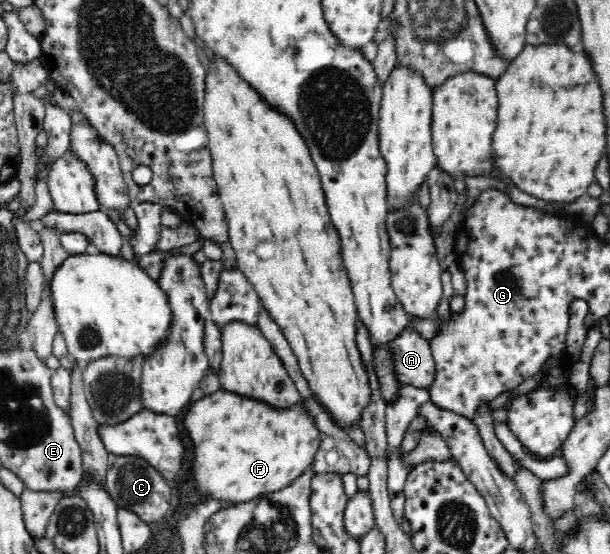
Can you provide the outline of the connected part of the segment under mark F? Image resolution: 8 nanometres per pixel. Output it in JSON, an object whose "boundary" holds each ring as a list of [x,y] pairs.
{"boundary":[[[220,389],[208,397],[202,397],[190,407],[184,419],[184,427],[190,433],[196,453],[192,473],[198,485],[208,495],[230,499],[230,505],[248,502],[252,498],[257,500],[262,494],[288,487],[296,477],[311,468],[321,447],[321,429],[302,397],[290,407],[273,407],[262,398],[252,398],[240,392]]]}

